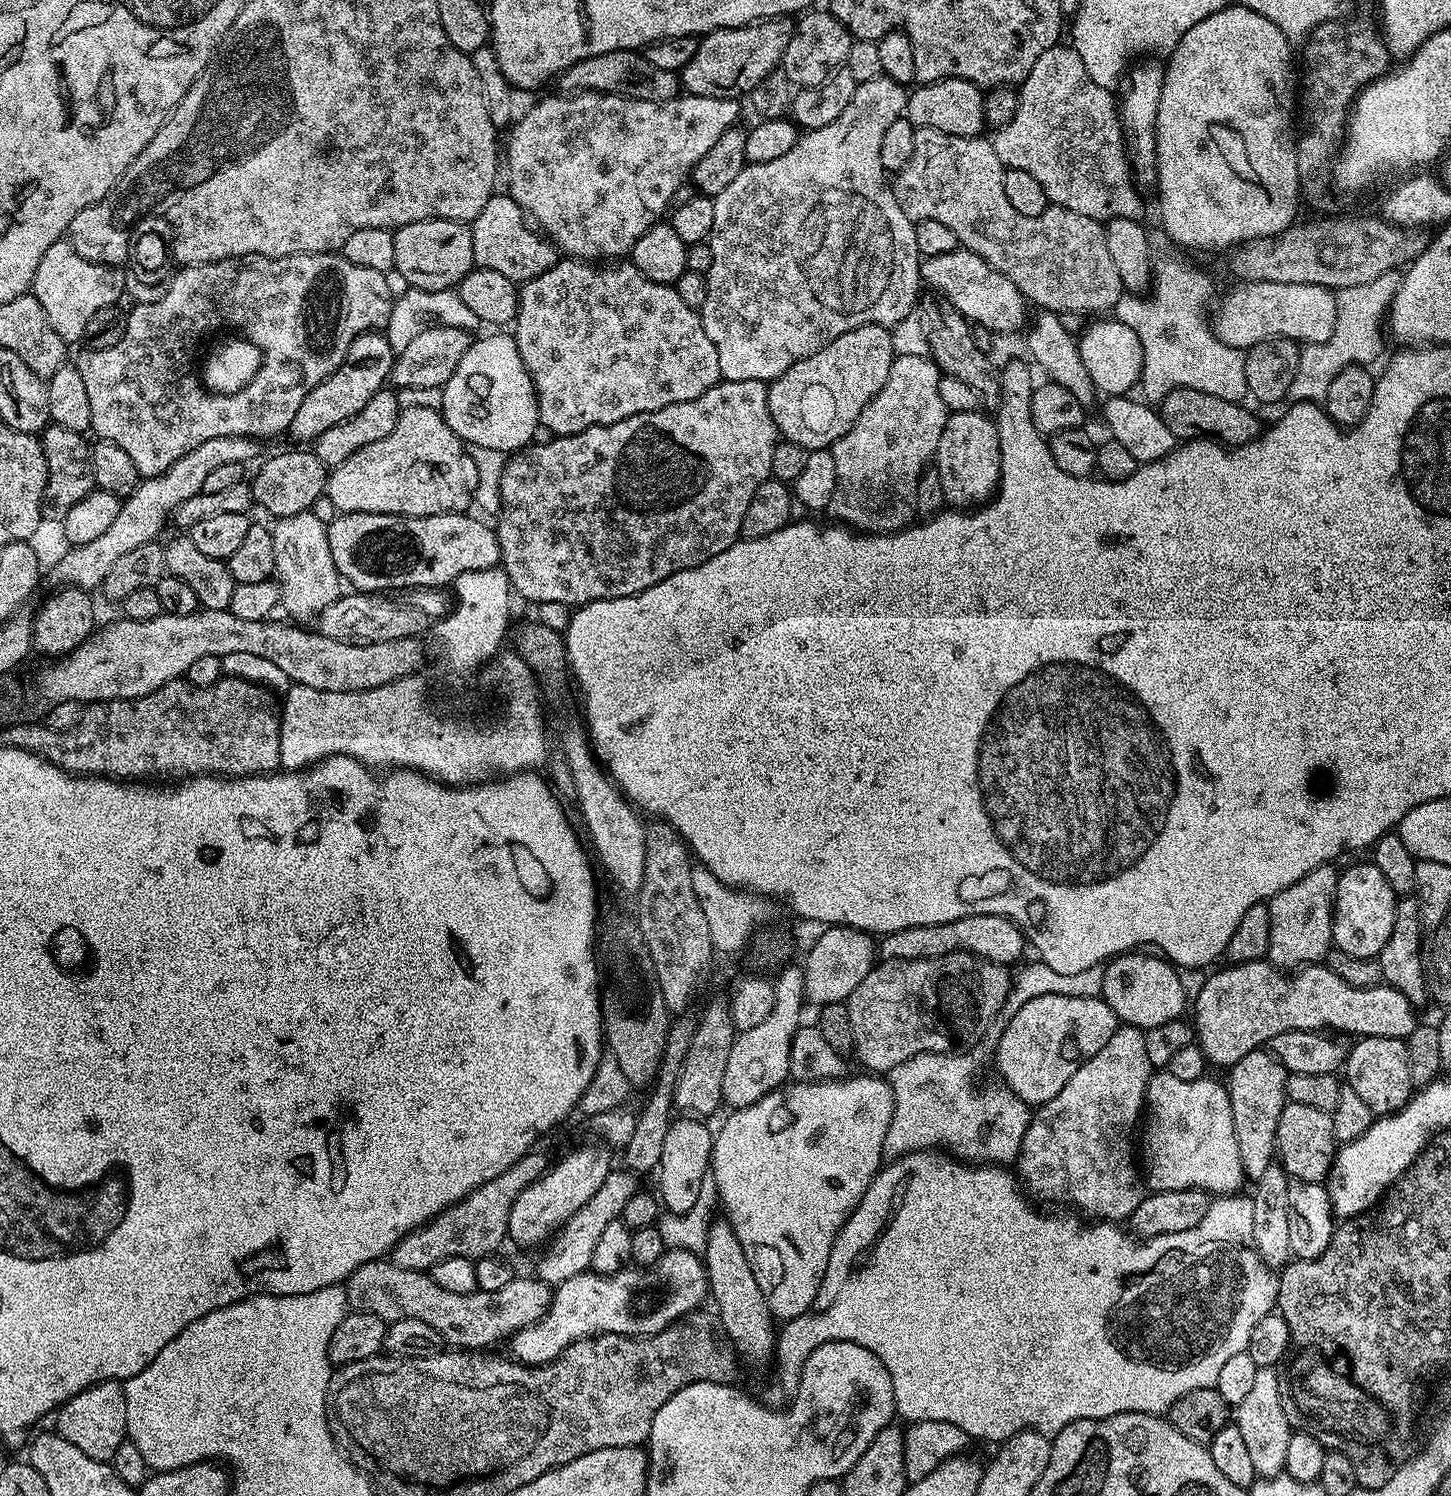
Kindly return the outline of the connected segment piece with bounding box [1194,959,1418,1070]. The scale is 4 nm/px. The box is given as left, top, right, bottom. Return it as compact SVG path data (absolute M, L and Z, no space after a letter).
M1267 959L1255 960L1254 962L1246 962L1245 964L1229 963L1228 968L1224 968L1221 972L1216 972L1204 985L1200 988L1200 993L1196 996L1196 1020L1194 1019L1194 1040L1200 1045L1204 1052L1205 1058L1209 1065L1216 1066L1221 1064L1224 1070L1231 1068L1234 1062L1238 1062L1238 1058L1246 1058L1246 1054L1263 1049L1265 1045L1272 1041L1274 1034L1286 1034L1286 1030L1331 1030L1336 1034L1349 1034L1353 1032L1353 1037L1363 1038L1366 1036L1381 1036L1382 1038L1398 1038L1407 1041L1408 1035L1416 1029L1418 1017L1416 1017L1417 1009L1408 1001L1406 994L1402 994L1398 990L1394 990L1389 984L1381 982L1377 988L1359 988L1358 986L1350 986L1348 982L1342 982L1342 978L1338 978L1338 974L1334 974L1323 963L1317 962L1309 964L1299 970L1289 974L1287 971L1281 970L1275 964Z

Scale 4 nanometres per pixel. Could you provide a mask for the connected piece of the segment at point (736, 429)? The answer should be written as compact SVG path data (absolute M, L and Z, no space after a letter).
M724 380L716 384L706 394L690 402L678 402L662 410L646 414L634 414L622 422L590 426L578 434L548 438L545 444L533 442L507 457L502 470L502 490L500 491L500 525L494 531L500 547L500 564L508 575L511 591L524 600L533 600L536 606L546 602L558 602L569 606L583 606L595 600L617 600L636 596L650 586L658 586L670 574L697 568L710 558L722 554L730 545L741 539L740 527L746 515L746 506L762 482L772 474L774 446L778 442L776 424L772 421L768 405L768 384L762 380Z

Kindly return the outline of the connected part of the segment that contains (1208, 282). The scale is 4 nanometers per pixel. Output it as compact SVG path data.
M1162 226L1155 227L1149 227L1146 236L1152 264L1150 293L1153 297L1147 299L1144 294L1125 292L1112 311L1114 318L1131 328L1140 340L1143 362L1138 384L1142 396L1156 404L1171 390L1188 388L1239 403L1249 393L1245 351L1226 346L1208 327L1207 315L1204 316L1206 298L1214 294L1214 282L1210 275L1186 263L1184 254Z

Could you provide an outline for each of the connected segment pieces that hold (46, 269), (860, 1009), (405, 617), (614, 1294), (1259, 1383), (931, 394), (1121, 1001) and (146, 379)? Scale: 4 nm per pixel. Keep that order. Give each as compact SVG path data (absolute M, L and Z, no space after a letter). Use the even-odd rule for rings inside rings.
M61 238L54 242L54 246L50 246L50 250L46 250L46 254L42 254L42 262L38 262L30 292L38 298L42 310L46 310L46 318L52 329L65 342L80 342L83 341L90 318L94 318L98 310L116 305L119 295L125 290L124 276L120 270L82 258L82 254L74 250L71 240Z
M951 952L938 958L886 960L858 982L858 990L847 1000L852 1027L854 1056L872 1074L887 1074L894 1066L927 1052L964 1054L983 1038L996 1015L1004 1012L1004 1003L1012 991L1013 977L1003 964L995 964L969 952Z
M342 594L316 617L314 624L320 635L335 640L351 640L361 644L390 642L398 638L420 638L429 631L430 620L416 604L383 604L376 594Z
M682 1248L665 1251L664 1255L648 1267L629 1266L615 1272L613 1276L600 1276L587 1270L570 1278L569 1281L555 1285L548 1313L529 1328L515 1332L510 1337L510 1345L512 1344L510 1356L522 1364L535 1366L549 1364L559 1358L571 1344L585 1340L588 1336L601 1336L607 1332L619 1336L657 1336L659 1332L681 1320L688 1312L697 1311L703 1305L700 1303L704 1299L707 1301L709 1296L708 1272L704 1268L703 1259L697 1253Z
M1259 1367L1251 1387L1240 1404L1234 1408L1234 1423L1246 1441L1257 1477L1279 1476L1286 1466L1286 1450L1290 1450L1290 1438L1294 1431L1282 1410L1282 1394L1278 1394L1280 1372L1275 1367Z
M897 356L890 366L886 386L858 414L854 426L832 444L831 452L837 471L837 485L830 507L831 514L841 525L861 534L891 534L909 527L917 519L914 494L918 494L918 478L935 457L938 438L949 418L946 402L938 394L942 373L935 360L928 356Z
M1143 951L1121 952L1104 964L1103 1000L1114 1010L1117 1021L1141 1030L1162 1026L1162 1022L1181 1019L1185 1015L1184 984L1180 981L1181 973L1167 959L1159 955L1143 956L1140 952Z
M303 252L297 256L235 256L232 260L219 260L213 264L197 264L184 266L179 269L167 281L164 293L157 300L152 300L149 304L137 303L132 312L127 313L126 334L122 334L122 342L117 342L114 346L106 346L106 350L94 350L84 348L81 356L74 360L78 374L82 374L82 382L86 385L86 395L90 397L90 418L92 419L91 431L97 432L99 439L106 444L119 446L121 450L126 450L130 454L130 462L134 462L137 473L141 477L147 478L162 474L182 454L194 450L194 446L202 446L202 442L210 442L212 438L226 438L227 436L249 436L251 440L265 442L271 436L284 436L288 431L290 422L294 422L294 414L298 414L298 406L302 406L302 398L318 386L318 382L326 379L339 364L346 358L346 350L354 342L356 336L363 332L387 329L394 291L388 285L389 277L378 270L366 270L362 266L354 266L342 254L334 252ZM219 328L237 328L239 335L243 339L254 342L254 346L260 348L261 361L258 374L244 387L241 392L235 392L229 396L222 396L215 392L209 392L204 387L201 377L192 369L192 363L196 360L196 340L203 336L208 336L211 332L216 332Z

